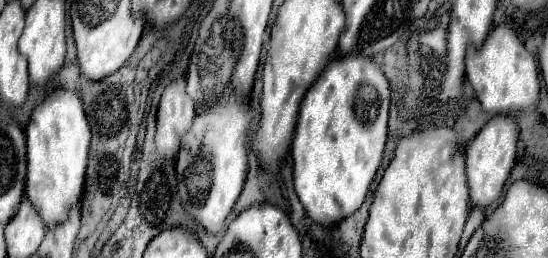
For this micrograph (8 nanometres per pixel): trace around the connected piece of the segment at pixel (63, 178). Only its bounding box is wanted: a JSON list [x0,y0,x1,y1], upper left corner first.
[26,89,90,227]

